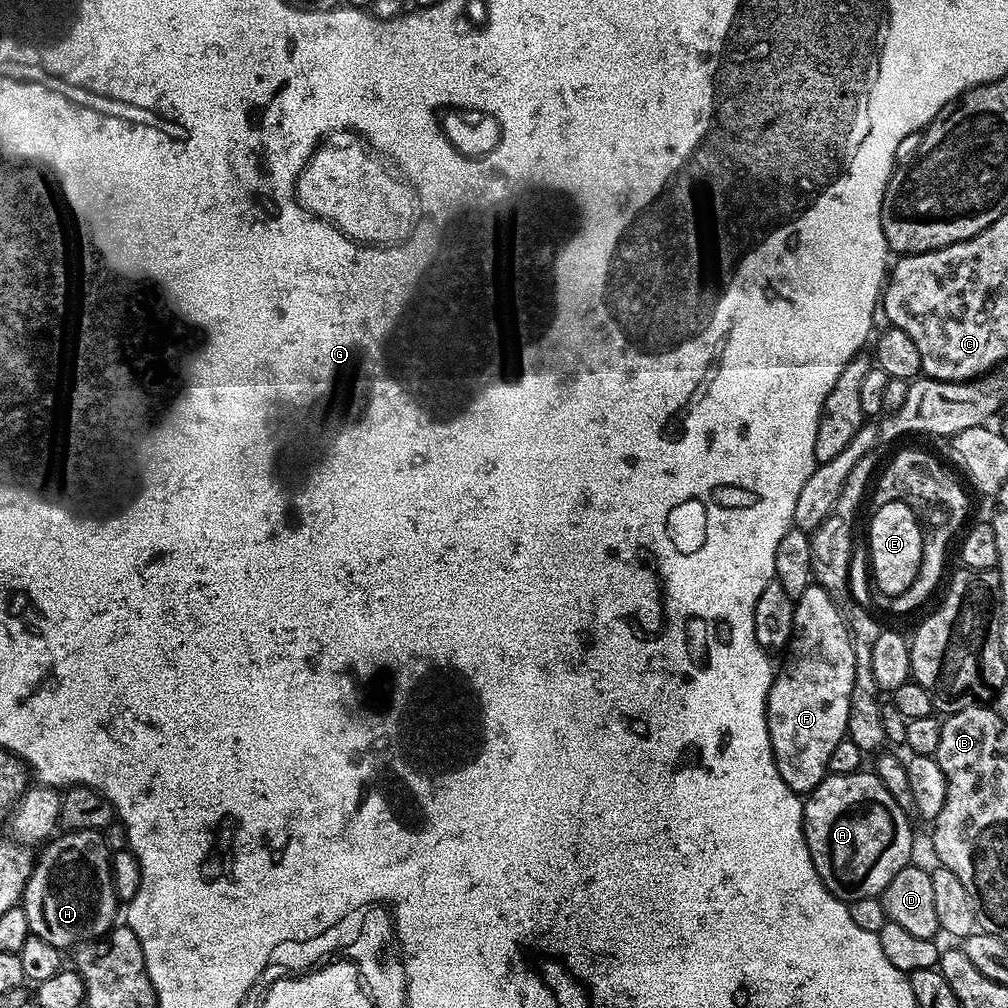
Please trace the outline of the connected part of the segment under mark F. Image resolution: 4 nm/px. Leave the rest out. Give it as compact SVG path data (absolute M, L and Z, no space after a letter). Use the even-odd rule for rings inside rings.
M813 582L795 601L794 630L790 653L792 657L784 664L784 669L775 673L772 689L768 695L766 714L768 715L768 733L772 743L772 753L778 766L778 774L782 774L782 782L790 786L797 794L807 794L824 781L829 775L828 763L830 754L834 754L834 746L845 739L850 718L850 698L854 690L854 646L851 632L844 622L840 607L832 600L826 589Z

